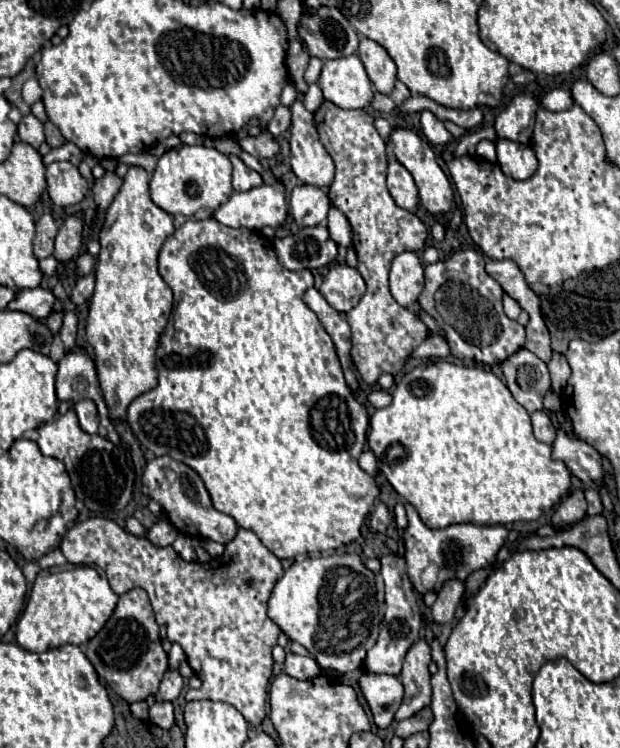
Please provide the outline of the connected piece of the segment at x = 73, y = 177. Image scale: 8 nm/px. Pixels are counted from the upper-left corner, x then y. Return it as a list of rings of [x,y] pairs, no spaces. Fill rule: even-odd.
[[[56,161],[46,167],[48,195],[54,205],[76,205],[84,199],[90,183],[70,161]]]

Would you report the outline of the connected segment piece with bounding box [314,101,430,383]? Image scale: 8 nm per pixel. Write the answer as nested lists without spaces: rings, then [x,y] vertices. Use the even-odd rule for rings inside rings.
[[[324,101],[314,113],[314,121],[320,133],[320,141],[336,165],[334,179],[328,187],[330,205],[340,209],[352,225],[354,247],[358,253],[358,271],[368,285],[358,305],[346,313],[348,325],[352,329],[350,355],[362,379],[366,383],[376,383],[384,371],[396,375],[412,349],[416,349],[430,335],[420,317],[410,313],[406,307],[400,307],[388,289],[392,259],[402,251],[422,249],[426,227],[416,215],[396,207],[394,199],[390,197],[386,187],[386,145],[374,129],[374,119],[366,111],[346,111],[330,101]],[[392,319],[396,319],[396,325]]]

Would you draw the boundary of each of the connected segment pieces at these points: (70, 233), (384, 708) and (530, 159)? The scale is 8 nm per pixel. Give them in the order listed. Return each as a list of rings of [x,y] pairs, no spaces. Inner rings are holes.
[[[68,215],[56,235],[54,257],[58,261],[70,261],[78,255],[82,247],[82,231],[84,231],[82,219],[78,215]]]
[[[364,671],[360,677],[360,687],[372,709],[374,723],[380,729],[388,729],[394,721],[394,713],[404,699],[404,687],[400,679],[392,675],[374,675]]]
[[[498,139],[496,153],[502,173],[512,179],[520,179],[520,181],[528,179],[538,167],[536,155],[530,145],[522,145],[510,139]]]

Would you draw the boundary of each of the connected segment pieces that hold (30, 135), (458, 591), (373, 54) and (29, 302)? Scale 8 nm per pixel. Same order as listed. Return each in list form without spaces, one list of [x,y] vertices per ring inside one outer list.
[[[34,115],[22,117],[22,121],[18,123],[18,139],[32,145],[34,149],[40,149],[40,145],[44,143],[42,123]]]
[[[448,581],[448,583],[438,591],[436,603],[430,607],[432,621],[438,623],[438,625],[452,623],[454,613],[456,613],[456,607],[458,607],[458,603],[462,601],[462,593],[464,593],[464,583],[460,583],[460,581]]]
[[[362,39],[358,47],[358,57],[366,67],[366,73],[380,93],[390,93],[396,81],[396,65],[388,51],[372,39]]]
[[[36,287],[36,289],[20,291],[18,297],[8,305],[8,309],[22,311],[22,313],[28,313],[28,315],[44,321],[52,313],[54,301],[56,301],[56,297],[50,291]]]

